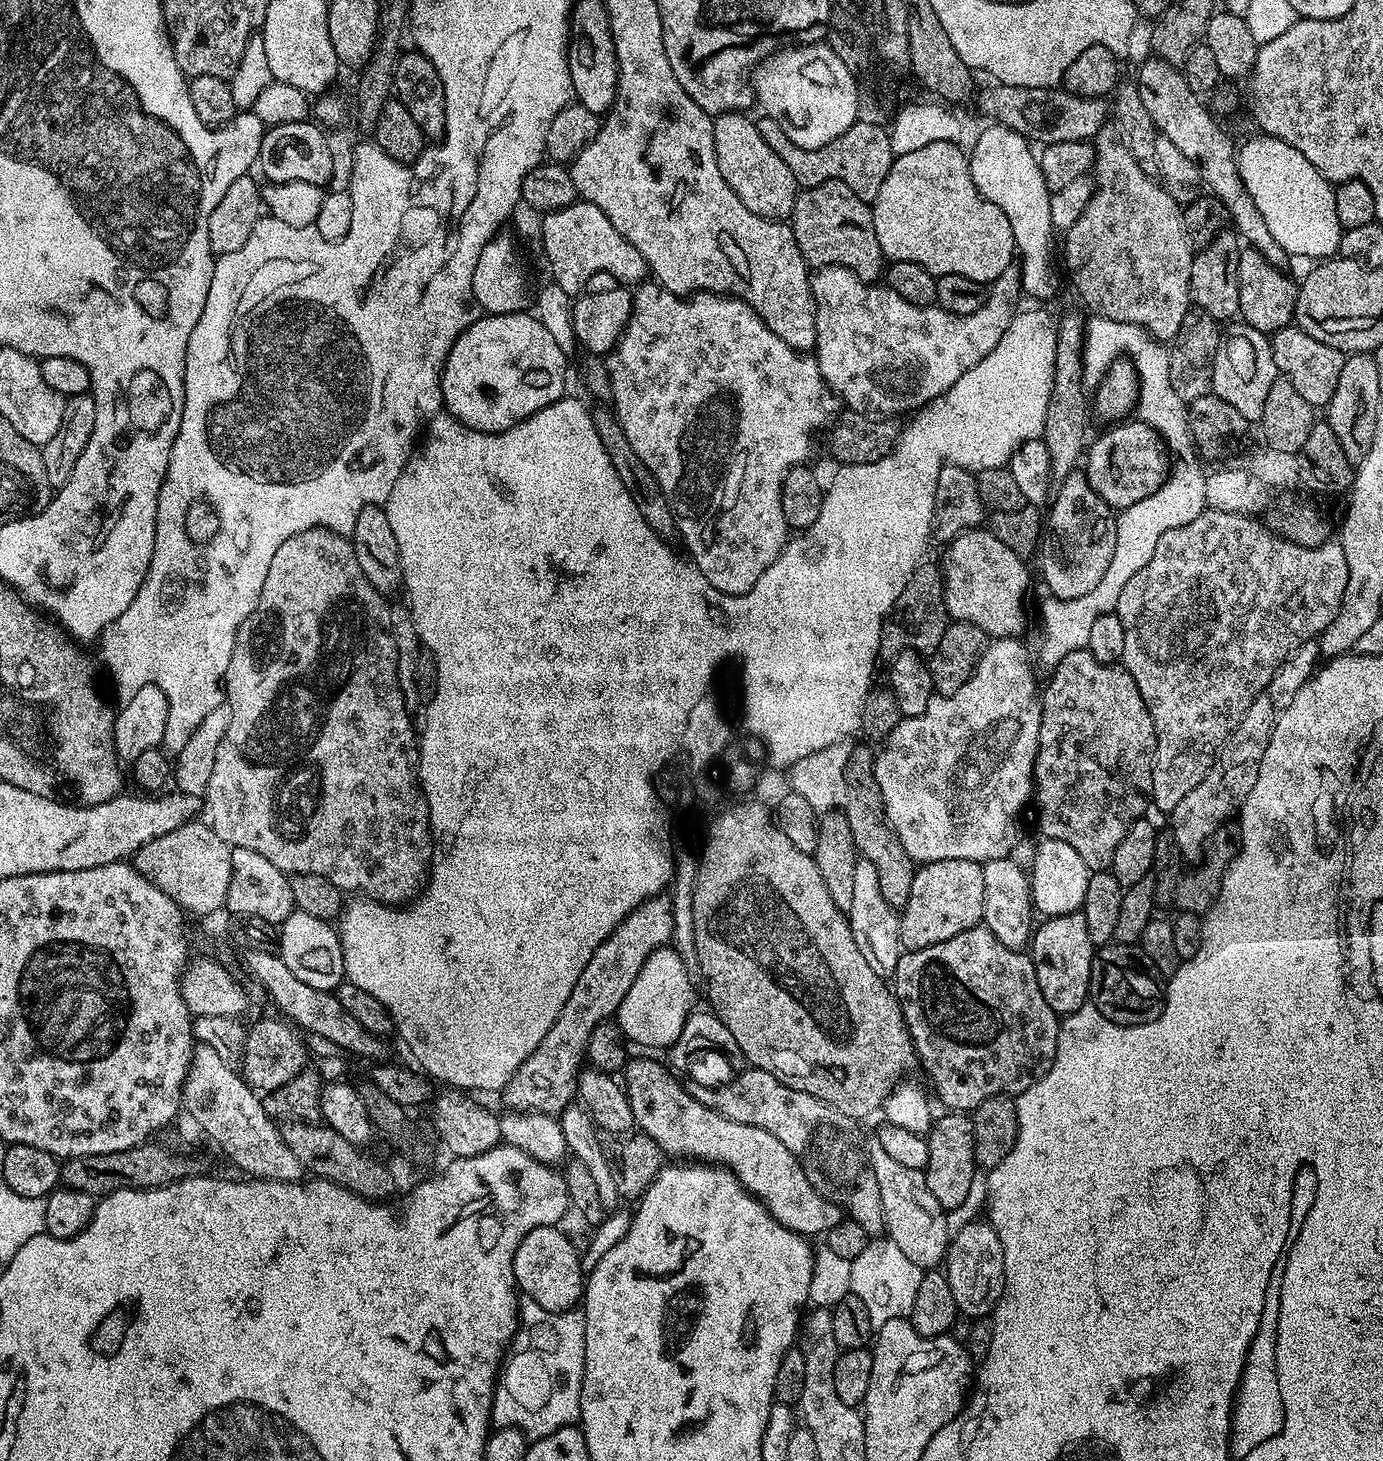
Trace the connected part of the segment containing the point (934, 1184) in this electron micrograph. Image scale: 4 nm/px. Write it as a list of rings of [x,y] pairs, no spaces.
[[[949,1111],[948,1116],[937,1115],[932,1128],[926,1135],[928,1142],[928,1165],[922,1170],[926,1178],[926,1186],[930,1186],[930,1194],[938,1198],[938,1206],[945,1210],[958,1207],[965,1201],[969,1193],[970,1182],[978,1171],[976,1163],[976,1147],[974,1146],[974,1126],[971,1115]]]

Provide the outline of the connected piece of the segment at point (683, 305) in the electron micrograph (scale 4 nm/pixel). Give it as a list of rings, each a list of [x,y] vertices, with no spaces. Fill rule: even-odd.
[[[644,282],[635,289],[632,313],[626,322],[623,334],[616,342],[616,347],[607,353],[606,363],[612,387],[611,405],[614,407],[618,422],[622,430],[626,430],[626,438],[630,438],[634,454],[638,454],[638,458],[646,462],[654,478],[658,478],[658,486],[662,486],[662,494],[666,494],[668,505],[676,515],[679,539],[684,539],[689,552],[687,555],[695,571],[699,572],[701,577],[708,579],[710,585],[725,591],[726,594],[740,595],[750,591],[758,582],[758,578],[762,578],[762,574],[778,558],[778,554],[790,539],[786,514],[782,510],[784,475],[793,466],[803,465],[807,461],[804,459],[812,452],[812,431],[822,427],[824,423],[827,425],[842,408],[840,397],[822,378],[822,370],[815,355],[798,352],[786,346],[786,342],[782,342],[782,338],[778,338],[778,334],[774,334],[774,330],[770,330],[770,326],[766,326],[766,322],[762,322],[759,314],[744,300],[737,300],[734,296],[718,292],[693,292],[685,297],[675,296],[661,284]]]

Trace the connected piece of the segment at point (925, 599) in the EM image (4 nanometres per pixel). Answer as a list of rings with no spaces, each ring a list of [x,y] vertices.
[[[928,563],[917,565],[895,600],[891,612],[884,619],[883,630],[880,632],[880,653],[883,659],[895,659],[904,651],[930,654],[948,629],[950,617],[944,600],[943,571],[937,565],[935,567]]]

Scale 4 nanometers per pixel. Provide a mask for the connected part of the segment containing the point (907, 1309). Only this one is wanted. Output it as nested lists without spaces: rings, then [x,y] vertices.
[[[889,1239],[871,1241],[866,1250],[851,1261],[851,1293],[857,1295],[866,1306],[873,1329],[879,1330],[886,1322],[903,1319],[911,1313],[923,1273],[924,1270],[902,1254],[897,1244]]]

